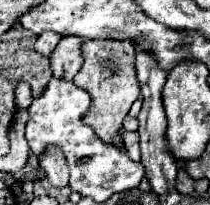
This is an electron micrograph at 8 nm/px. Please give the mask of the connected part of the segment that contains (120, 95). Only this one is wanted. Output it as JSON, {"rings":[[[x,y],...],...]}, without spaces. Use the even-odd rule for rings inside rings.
{"rings":[[[90,40],[84,42],[82,54],[84,54],[84,66],[74,76],[74,84],[84,88],[92,98],[86,116],[82,116],[84,118],[82,122],[94,128],[96,136],[102,142],[112,142],[118,144],[118,148],[124,148],[124,140],[120,134],[122,122],[128,116],[132,102],[140,96],[140,88],[134,72],[134,56],[136,56],[134,44],[118,42],[118,40]]]}

